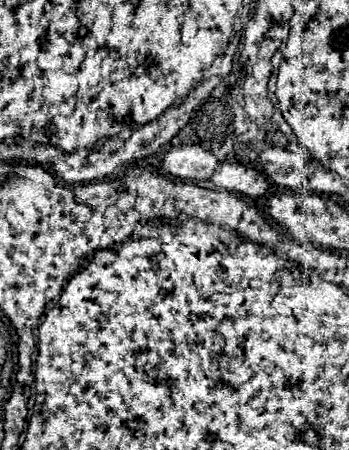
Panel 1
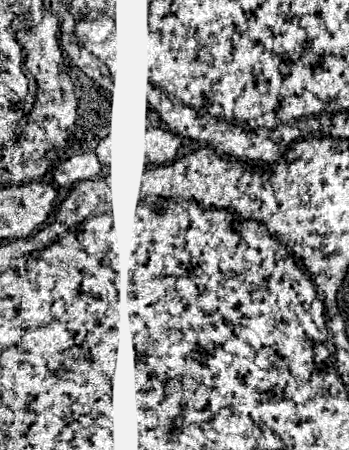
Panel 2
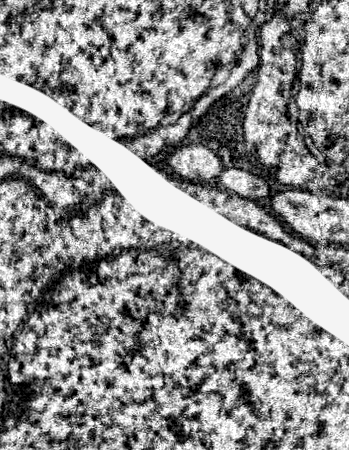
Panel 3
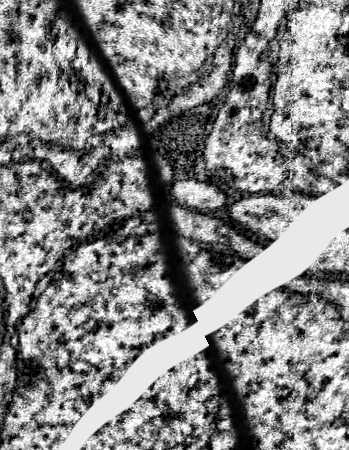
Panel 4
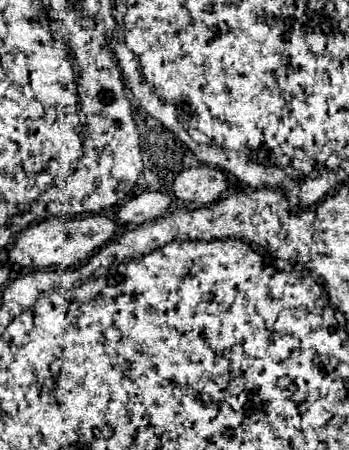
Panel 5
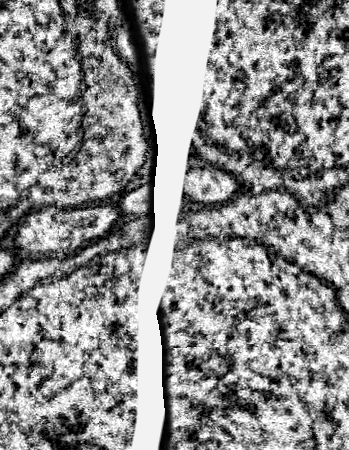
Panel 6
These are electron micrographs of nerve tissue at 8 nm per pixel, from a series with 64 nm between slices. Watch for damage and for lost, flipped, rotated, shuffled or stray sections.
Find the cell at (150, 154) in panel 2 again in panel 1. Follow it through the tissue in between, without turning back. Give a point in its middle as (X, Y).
(189, 163)

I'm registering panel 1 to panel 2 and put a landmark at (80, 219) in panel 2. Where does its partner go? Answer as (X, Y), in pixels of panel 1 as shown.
(240, 228)

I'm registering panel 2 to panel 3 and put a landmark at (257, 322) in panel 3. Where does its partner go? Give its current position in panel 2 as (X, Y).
(64, 280)

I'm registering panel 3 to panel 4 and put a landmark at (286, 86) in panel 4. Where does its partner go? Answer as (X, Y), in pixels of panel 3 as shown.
(313, 79)

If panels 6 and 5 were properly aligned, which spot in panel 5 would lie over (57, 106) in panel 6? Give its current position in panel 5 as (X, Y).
(53, 115)

